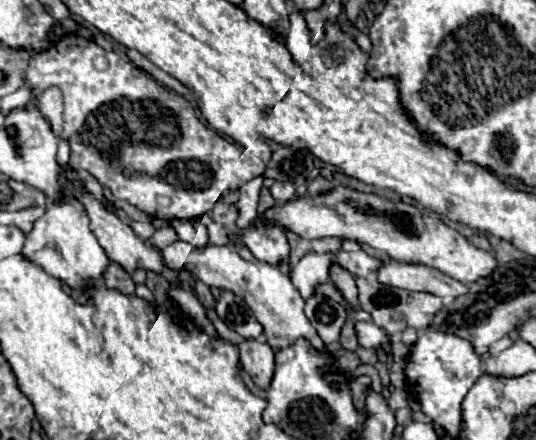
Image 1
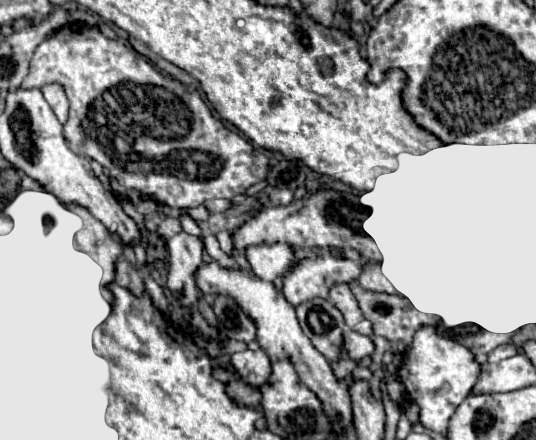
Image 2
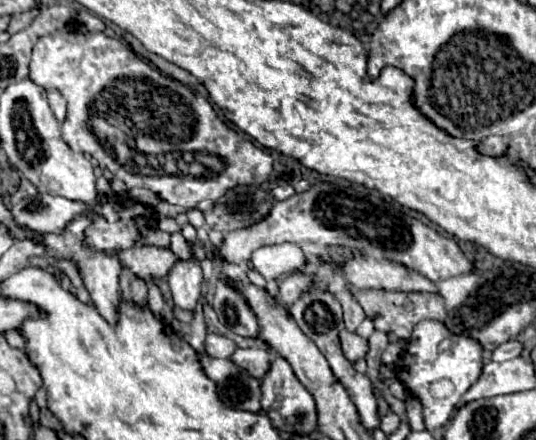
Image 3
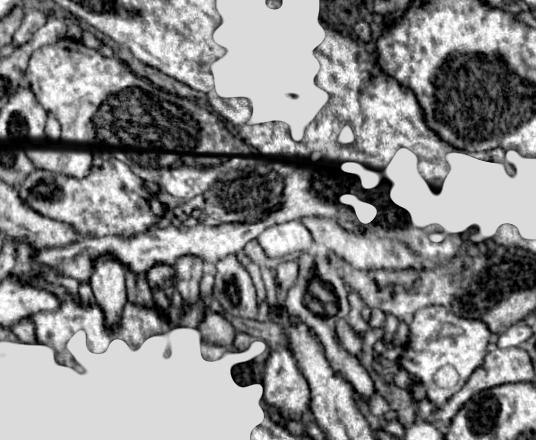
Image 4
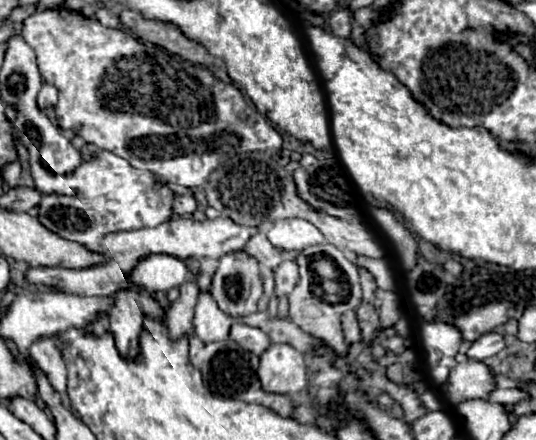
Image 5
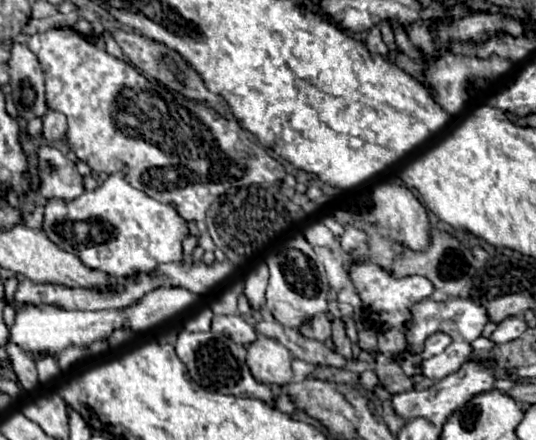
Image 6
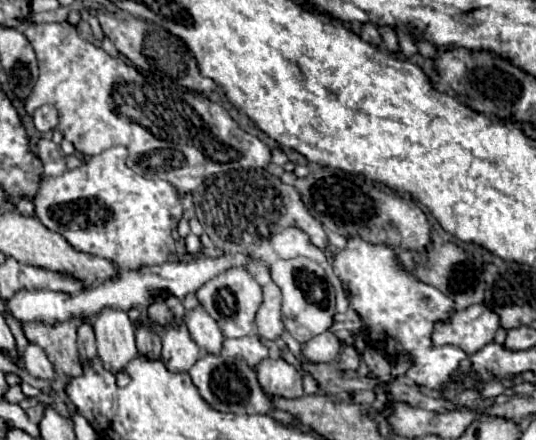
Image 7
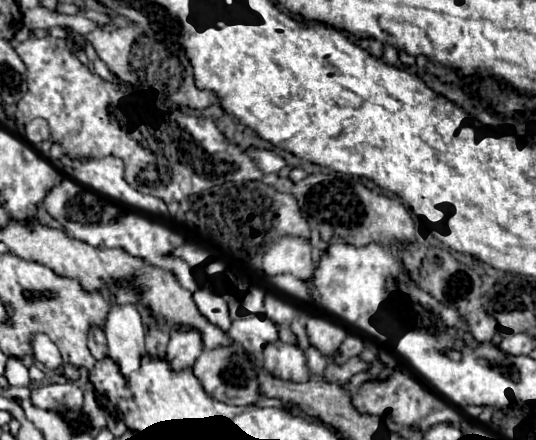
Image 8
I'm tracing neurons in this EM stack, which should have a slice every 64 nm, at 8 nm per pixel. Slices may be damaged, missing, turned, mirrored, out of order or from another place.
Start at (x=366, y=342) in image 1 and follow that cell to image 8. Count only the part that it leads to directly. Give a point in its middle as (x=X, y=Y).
(x=327, y=333)

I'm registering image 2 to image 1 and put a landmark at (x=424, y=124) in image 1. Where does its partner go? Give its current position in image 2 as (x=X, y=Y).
(x=419, y=134)

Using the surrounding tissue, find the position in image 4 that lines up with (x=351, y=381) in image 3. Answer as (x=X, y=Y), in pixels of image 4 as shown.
(x=352, y=373)

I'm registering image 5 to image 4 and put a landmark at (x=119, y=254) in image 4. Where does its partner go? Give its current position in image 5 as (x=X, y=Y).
(x=118, y=250)

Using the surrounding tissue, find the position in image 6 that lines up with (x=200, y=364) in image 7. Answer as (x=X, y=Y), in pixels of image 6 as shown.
(x=185, y=342)

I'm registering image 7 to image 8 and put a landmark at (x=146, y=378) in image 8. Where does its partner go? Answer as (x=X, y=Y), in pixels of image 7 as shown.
(x=138, y=391)

